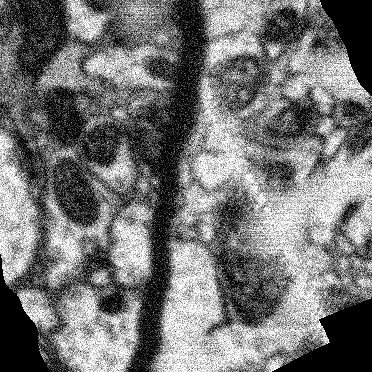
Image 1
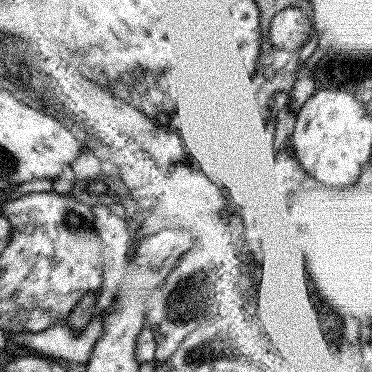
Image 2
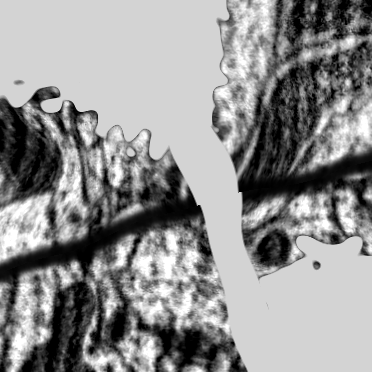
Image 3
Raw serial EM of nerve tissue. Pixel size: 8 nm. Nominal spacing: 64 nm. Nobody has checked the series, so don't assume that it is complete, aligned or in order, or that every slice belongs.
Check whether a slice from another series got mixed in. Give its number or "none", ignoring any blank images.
1

